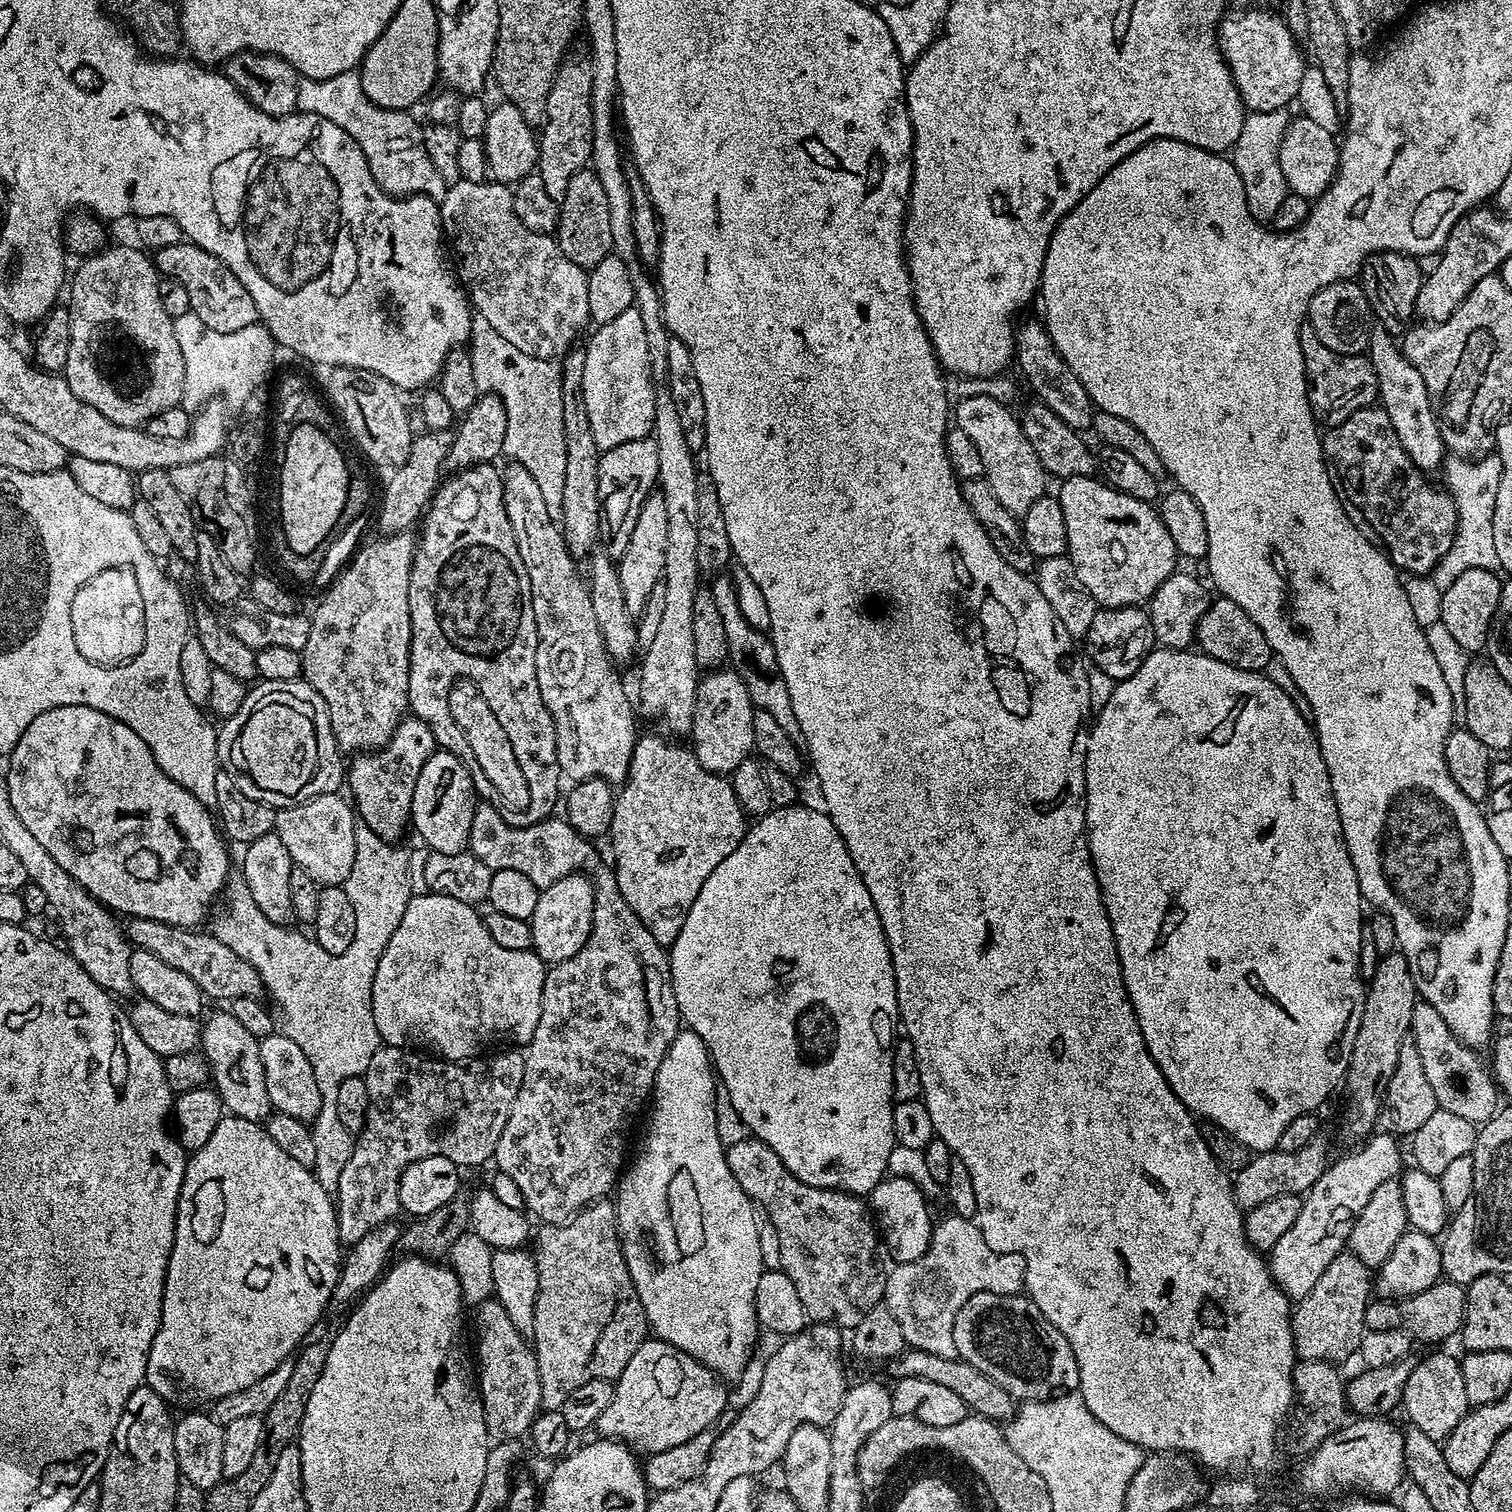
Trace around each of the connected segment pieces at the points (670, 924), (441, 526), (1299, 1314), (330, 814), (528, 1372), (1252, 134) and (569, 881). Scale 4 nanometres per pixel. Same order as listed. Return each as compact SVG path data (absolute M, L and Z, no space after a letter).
M641 735L634 746L628 779L615 793L610 841L612 856L616 859L616 881L618 890L622 890L622 898L626 898L630 910L638 914L646 930L654 934L659 944L671 946L682 930L682 922L686 922L690 906L694 906L694 898L698 898L698 890L702 890L702 882L714 874L722 858L738 850L746 831L746 813L734 794L731 779L703 768L696 761L691 747L684 745L683 748L680 745L683 743L655 735Z
M492 462L474 464L457 471L453 480L445 479L437 487L422 516L420 536L416 540L416 553L412 555L410 570L412 641L408 707L411 715L430 726L437 745L443 751L457 756L462 766L466 766L476 787L477 797L484 802L495 801L495 790L490 786L486 774L478 770L478 761L462 730L458 730L454 718L450 718L448 695L453 684L461 678L475 682L490 710L494 710L494 718L502 722L506 738L510 738L514 758L518 758L518 766L522 766L522 778L526 778L530 786L531 807L552 808L555 804L557 807L562 796L562 773L558 766L554 718L546 702L542 702L542 694L538 690L536 651L540 635L534 622L530 578L526 574L526 566L522 566L522 554L518 554L510 518L506 518L504 482L501 469L496 466Z
M1350 1250L1339 1252L1334 1262L1326 1266L1322 1278L1318 1278L1314 1290L1310 1290L1310 1294L1306 1294L1295 1305L1292 1313L1292 1337L1297 1357L1300 1360L1327 1360L1329 1362L1341 1362L1340 1360L1346 1359L1347 1356L1355 1357L1359 1353L1360 1343L1366 1331L1364 1314L1373 1292L1374 1280L1370 1275L1370 1269Z
M327 792L324 796L315 796L312 800L307 800L305 804L295 804L289 808L281 808L276 814L276 827L275 831L278 838L282 838L282 846L286 846L286 850L290 854L293 865L302 870L306 870L306 874L310 874L310 878L314 878L314 882L321 886L340 886L345 883L352 875L352 867L354 866L354 858L356 857L356 829L358 827L357 817L354 815L354 808L347 799L343 800L343 795L335 792Z
M489 1298L475 1309L476 1312L476 1356L474 1352L474 1360L480 1363L480 1372L478 1368L478 1387L480 1390L480 1400L484 1403L484 1421L486 1422L486 1430L489 1437L496 1442L504 1442L509 1438L507 1436L520 1436L529 1431L532 1427L533 1420L536 1419L541 1411L540 1407L540 1379L538 1378L538 1362L536 1361L536 1353L529 1341L526 1339L525 1333L520 1332L514 1326L514 1322L510 1322L510 1318L506 1314L506 1310L501 1306L499 1300Z
M1248 112L1242 122L1242 134L1230 149L1230 159L1242 178L1244 203L1255 220L1271 222L1282 198L1290 195L1288 183L1282 174L1280 148L1272 148L1272 136L1268 136L1268 112Z
M584 874L563 876L555 880L547 888L540 889L538 906L534 906L531 918L532 947L545 965L560 964L566 958L574 958L582 946L586 946L586 938L590 938L590 930L594 922L595 891L591 879Z

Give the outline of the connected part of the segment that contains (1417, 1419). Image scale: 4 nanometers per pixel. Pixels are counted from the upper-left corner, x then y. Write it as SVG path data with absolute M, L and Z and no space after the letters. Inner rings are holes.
M1436 1352L1416 1363L1410 1378L1404 1387L1402 1412L1409 1416L1411 1427L1425 1432L1431 1440L1443 1442L1448 1435L1462 1422L1462 1418L1470 1411L1466 1398L1466 1386L1462 1383L1462 1370L1457 1357L1447 1356L1444 1352Z

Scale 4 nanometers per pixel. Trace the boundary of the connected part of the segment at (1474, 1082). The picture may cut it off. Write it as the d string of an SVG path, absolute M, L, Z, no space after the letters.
M1423 1002L1416 1003L1412 1015L1410 1039L1414 1042L1414 1046L1418 1046L1426 1079L1434 1089L1437 1109L1450 1110L1450 1114L1459 1114L1462 1118L1466 1118L1466 1122L1477 1126L1484 1124L1498 1111L1498 1103L1496 1104L1498 1089L1485 1061L1483 1064L1476 1057L1479 1055L1456 1037L1454 1030L1446 1026L1442 1014L1438 1014L1434 1006Z

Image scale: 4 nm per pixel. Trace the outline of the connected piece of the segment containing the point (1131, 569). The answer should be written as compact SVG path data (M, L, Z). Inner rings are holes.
M1069 476L1059 481L1058 499L1062 514L1066 514L1067 555L1078 570L1082 586L1091 594L1100 608L1135 608L1144 606L1152 596L1177 571L1178 553L1159 511L1149 501L1139 500L1105 484L1092 476Z

